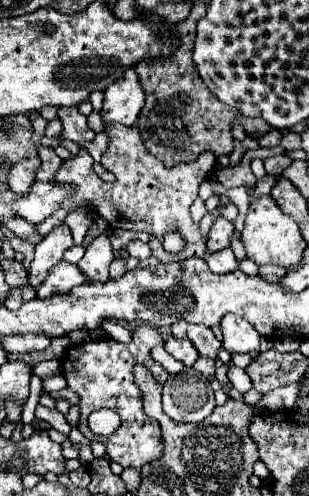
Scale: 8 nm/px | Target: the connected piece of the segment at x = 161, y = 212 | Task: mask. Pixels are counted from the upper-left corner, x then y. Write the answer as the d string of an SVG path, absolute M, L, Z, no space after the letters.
M108 124L106 134L108 148L102 154L100 164L116 176L116 182L102 182L92 168L94 160L82 150L80 156L66 160L54 176L56 184L68 184L70 180L70 186L74 186L74 194L62 202L62 208L74 210L74 206L86 206L94 214L104 218L112 230L140 230L154 234L154 238L178 230L186 238L182 258L202 258L206 254L206 240L200 234L200 226L194 224L190 218L190 206L198 198L200 184L206 178L210 178L216 166L216 156L210 150L206 150L194 162L166 168L160 160L150 156L136 124L130 128L122 124Z

